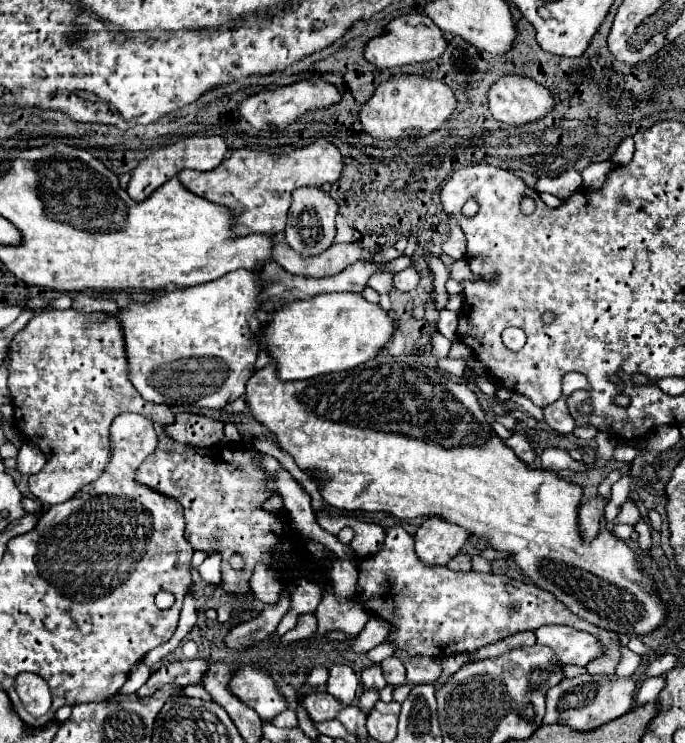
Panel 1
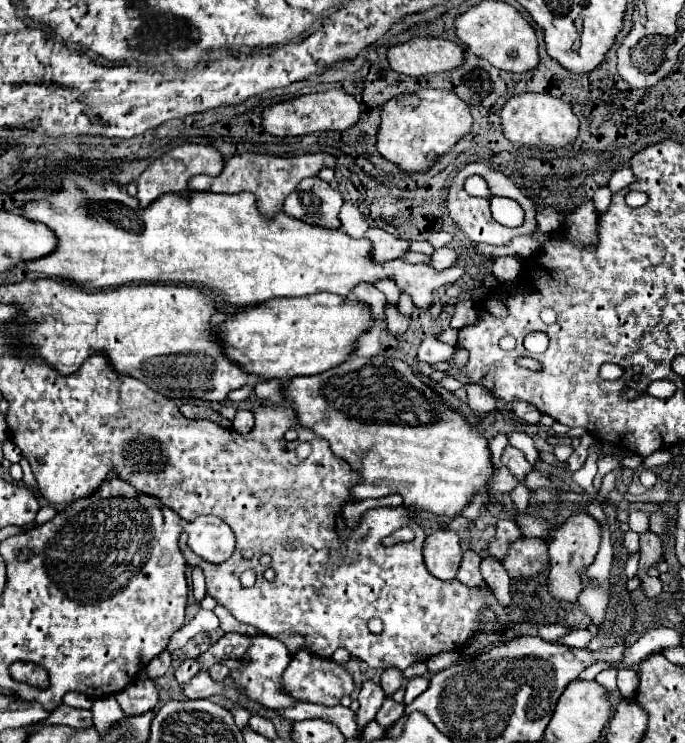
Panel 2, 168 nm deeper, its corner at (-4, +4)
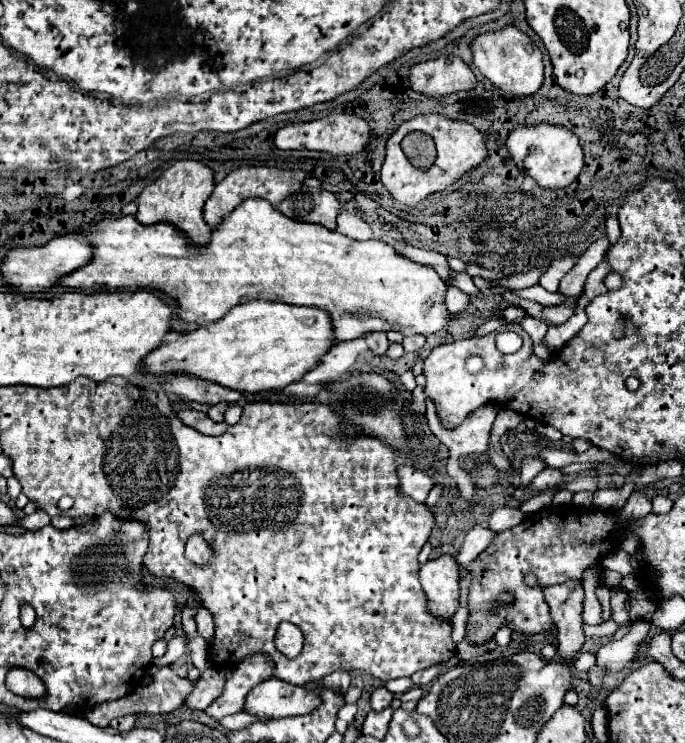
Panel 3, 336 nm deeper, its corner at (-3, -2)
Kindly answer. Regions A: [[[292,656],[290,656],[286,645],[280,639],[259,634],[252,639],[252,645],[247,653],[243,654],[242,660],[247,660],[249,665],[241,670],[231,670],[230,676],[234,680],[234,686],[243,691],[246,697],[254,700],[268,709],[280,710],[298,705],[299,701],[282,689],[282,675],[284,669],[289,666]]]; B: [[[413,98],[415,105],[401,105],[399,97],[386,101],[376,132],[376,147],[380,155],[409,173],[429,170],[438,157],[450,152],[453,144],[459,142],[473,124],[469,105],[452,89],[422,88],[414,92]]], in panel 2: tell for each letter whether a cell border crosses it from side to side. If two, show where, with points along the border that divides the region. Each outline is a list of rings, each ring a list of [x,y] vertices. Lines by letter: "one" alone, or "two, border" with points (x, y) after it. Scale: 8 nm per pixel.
A: one
B: one

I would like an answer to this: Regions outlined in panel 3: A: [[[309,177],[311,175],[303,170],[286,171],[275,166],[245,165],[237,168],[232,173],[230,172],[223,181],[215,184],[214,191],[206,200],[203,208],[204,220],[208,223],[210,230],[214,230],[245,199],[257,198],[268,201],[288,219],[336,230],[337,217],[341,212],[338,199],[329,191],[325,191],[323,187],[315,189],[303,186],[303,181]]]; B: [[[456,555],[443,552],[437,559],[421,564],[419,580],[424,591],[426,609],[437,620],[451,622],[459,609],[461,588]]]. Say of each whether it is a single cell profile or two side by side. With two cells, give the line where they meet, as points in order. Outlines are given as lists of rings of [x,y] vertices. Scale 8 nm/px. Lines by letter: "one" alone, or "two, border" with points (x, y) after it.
A: two, border (302, 185), (296, 192), (284, 198), (277, 207)
B: one

